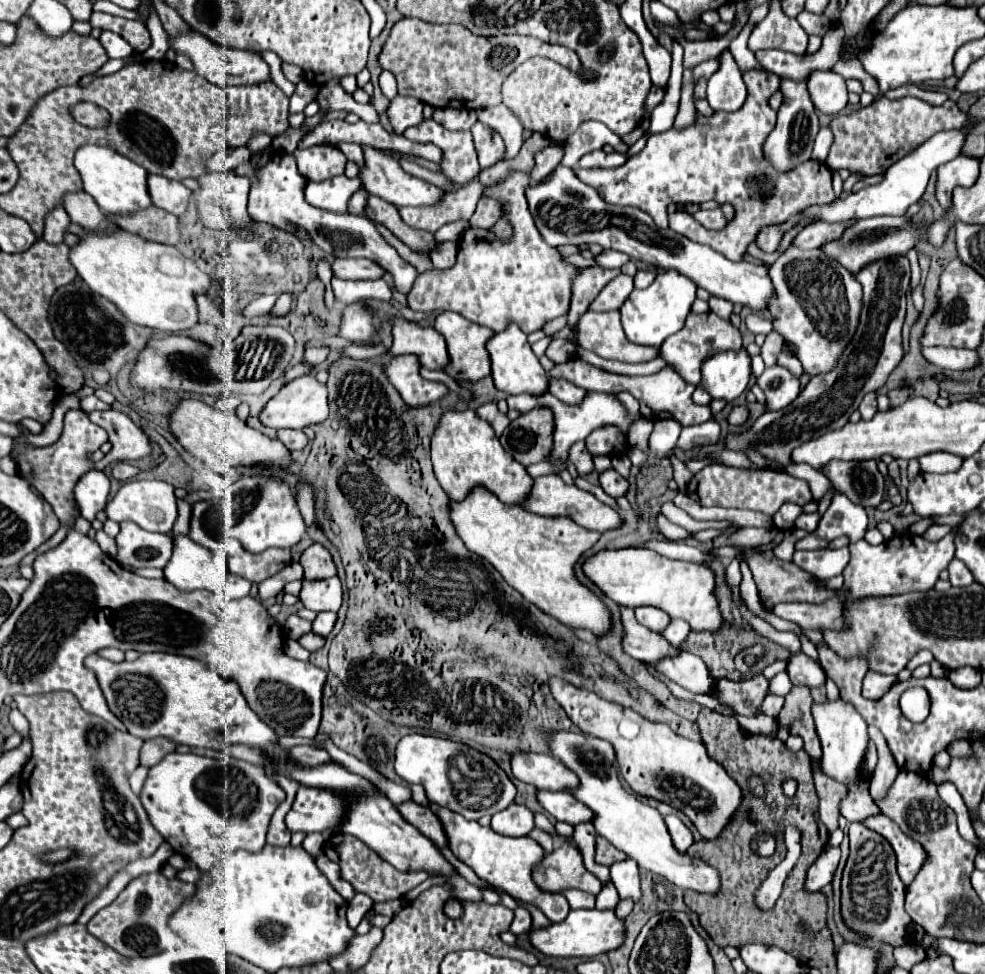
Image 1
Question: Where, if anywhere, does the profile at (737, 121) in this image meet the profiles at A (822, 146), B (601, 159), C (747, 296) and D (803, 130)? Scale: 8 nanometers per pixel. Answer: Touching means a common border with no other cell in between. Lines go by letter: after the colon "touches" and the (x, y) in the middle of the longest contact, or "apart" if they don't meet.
A: touches (818, 160)
B: touches (605, 168)
C: touches (653, 220)
D: touches (769, 160)

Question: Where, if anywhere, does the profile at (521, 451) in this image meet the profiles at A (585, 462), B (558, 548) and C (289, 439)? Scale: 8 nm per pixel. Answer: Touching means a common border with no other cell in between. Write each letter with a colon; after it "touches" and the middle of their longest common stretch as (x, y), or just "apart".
A: apart
B: apart
C: apart

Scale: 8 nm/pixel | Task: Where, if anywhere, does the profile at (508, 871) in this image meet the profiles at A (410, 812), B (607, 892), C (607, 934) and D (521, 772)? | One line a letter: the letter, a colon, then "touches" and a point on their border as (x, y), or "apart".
A: touches (440, 824)
B: apart
C: touches (561, 920)
D: apart

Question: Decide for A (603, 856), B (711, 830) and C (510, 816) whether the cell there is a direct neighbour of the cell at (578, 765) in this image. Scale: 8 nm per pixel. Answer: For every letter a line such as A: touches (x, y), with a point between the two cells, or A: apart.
A: touches (612, 844)
B: touches (615, 757)
C: apart

